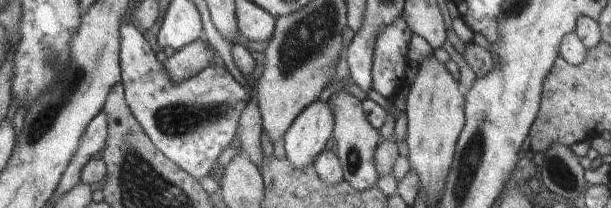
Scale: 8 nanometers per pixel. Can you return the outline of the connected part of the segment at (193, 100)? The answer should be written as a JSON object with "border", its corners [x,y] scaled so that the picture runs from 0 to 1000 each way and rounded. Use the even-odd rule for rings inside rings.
{"border":[[[208,82],[196,101],[193,264],[206,495],[250,702],[319,865],[342,841],[362,736],[385,688],[390,577],[414,462],[360,317],[336,322],[303,394],[283,394]]]}

